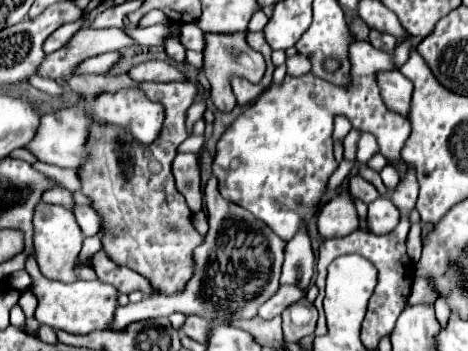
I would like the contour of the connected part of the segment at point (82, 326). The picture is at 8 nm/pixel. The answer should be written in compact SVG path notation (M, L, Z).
M30 255L26 261L25 269L32 275L32 291L38 297L38 309L36 309L36 321L40 325L48 325L52 329L60 329L66 333L92 333L96 329L106 329L112 321L114 309L116 309L116 295L118 289L114 289L108 283L102 281L74 281L70 285L60 281L46 279L40 269L34 255Z

